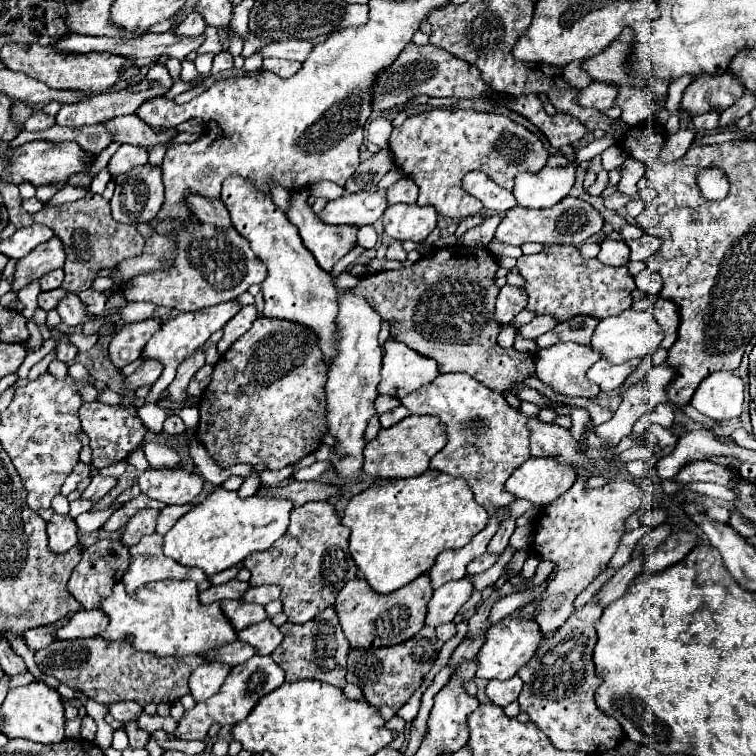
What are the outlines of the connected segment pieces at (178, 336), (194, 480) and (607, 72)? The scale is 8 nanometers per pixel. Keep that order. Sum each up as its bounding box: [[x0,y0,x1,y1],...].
[[143,301,241,397],[137,469,203,505],[581,27,633,85]]

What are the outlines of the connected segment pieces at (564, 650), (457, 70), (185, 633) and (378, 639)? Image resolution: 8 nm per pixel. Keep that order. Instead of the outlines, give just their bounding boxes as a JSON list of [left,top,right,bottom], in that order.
[[517,601,625,755],[373,45,497,111],[101,581,237,655],[335,573,433,649]]

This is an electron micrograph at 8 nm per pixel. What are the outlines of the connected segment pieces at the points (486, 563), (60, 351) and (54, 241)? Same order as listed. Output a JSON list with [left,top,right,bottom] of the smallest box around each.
[[467,553,497,575],[51,329,77,363],[13,237,65,291]]

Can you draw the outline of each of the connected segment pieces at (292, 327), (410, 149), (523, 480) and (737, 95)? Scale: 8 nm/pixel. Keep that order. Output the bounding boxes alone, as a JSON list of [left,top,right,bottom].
[[195,317,327,471],[389,109,549,219],[505,457,577,505],[681,73,743,117]]

